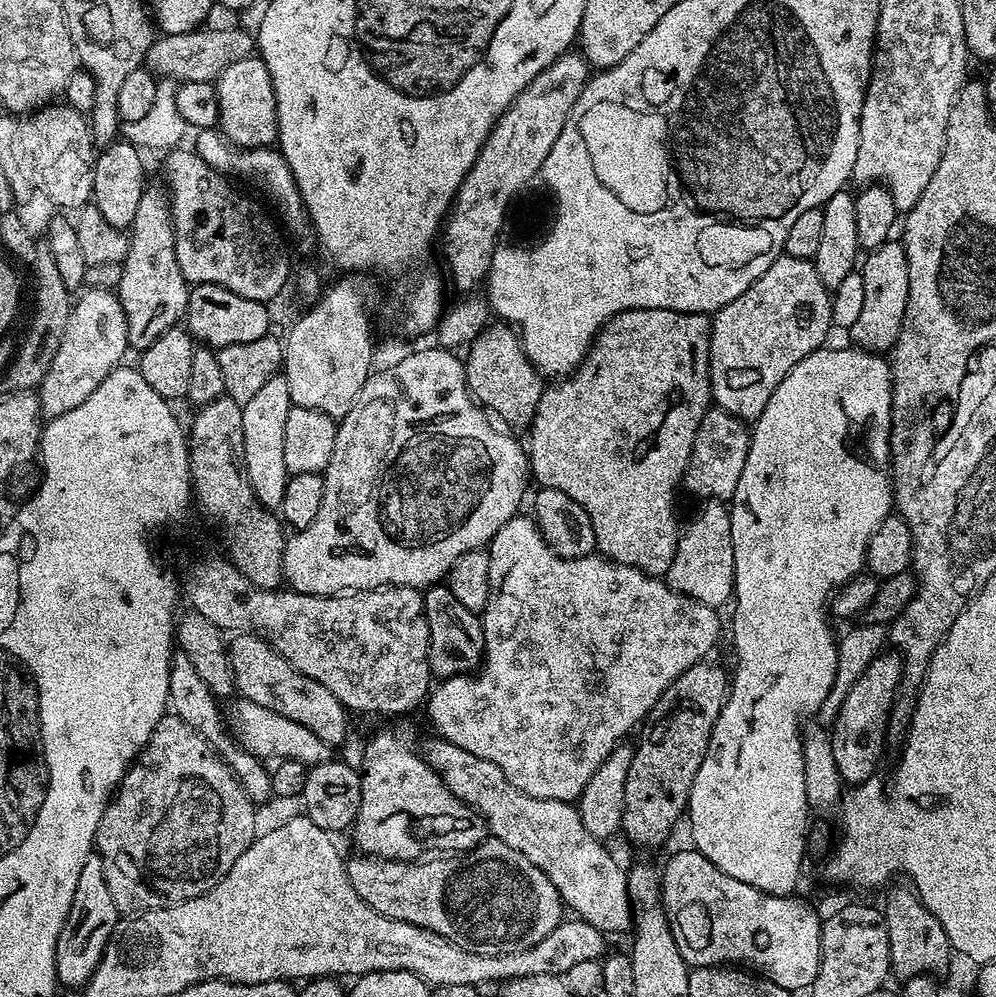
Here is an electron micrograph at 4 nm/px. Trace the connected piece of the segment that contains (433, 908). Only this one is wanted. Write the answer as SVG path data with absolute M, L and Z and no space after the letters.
M486 838L475 848L459 854L440 854L435 858L421 858L418 860L383 860L381 856L356 854L353 860L349 859L347 861L347 865L350 886L354 886L354 890L358 890L358 898L362 898L362 902L369 904L375 912L386 918L394 918L402 922L410 922L414 926L422 926L426 930L434 930L434 934L442 934L442 938L454 942L454 946L462 946L462 950L474 950L474 954L506 954L507 952L534 946L538 942L542 942L542 938L546 938L550 934L550 930L557 928L560 921L565 919L566 916L565 905L562 903L559 892L555 889L550 878L518 850L514 850L513 847L506 846L506 843L493 838Z

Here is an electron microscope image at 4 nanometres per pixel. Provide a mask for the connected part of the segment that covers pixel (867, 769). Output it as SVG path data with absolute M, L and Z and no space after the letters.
M892 650L881 651L866 666L862 675L853 682L842 706L830 724L830 739L836 769L845 785L855 786L877 775L880 755L888 740L888 715L896 702L900 678L904 675L904 661Z

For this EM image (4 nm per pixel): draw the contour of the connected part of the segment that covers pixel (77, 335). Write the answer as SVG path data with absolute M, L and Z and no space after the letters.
M87 288L79 293L72 305L72 313L66 322L66 334L62 334L62 346L46 370L38 389L40 410L45 417L62 418L74 406L82 406L94 390L104 387L106 374L121 367L124 351L129 351L126 314L120 305L120 297L110 288Z

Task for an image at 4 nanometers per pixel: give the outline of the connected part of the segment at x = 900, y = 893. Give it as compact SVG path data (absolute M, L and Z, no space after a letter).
M911 887L890 889L884 900L882 915L888 931L888 962L893 977L900 976L899 979L905 981L945 971L953 952L950 934L944 929L944 924L930 914Z

